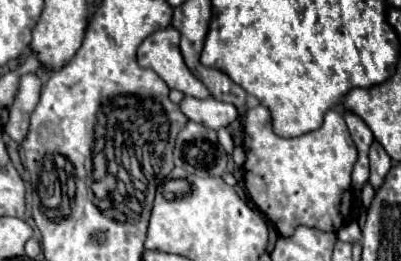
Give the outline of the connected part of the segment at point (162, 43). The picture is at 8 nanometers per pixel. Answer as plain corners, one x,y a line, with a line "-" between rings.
173,26
153,32
139,46
137,60
141,66
155,70
169,88
181,90
183,94
193,98
209,98
211,94
207,86
199,78
195,78
195,74
183,62
179,36
181,34

